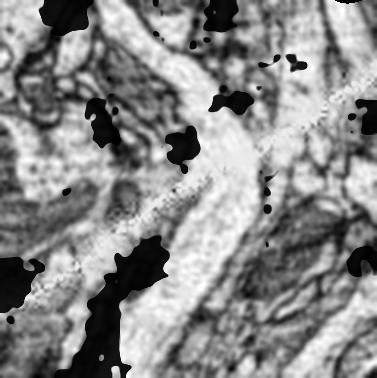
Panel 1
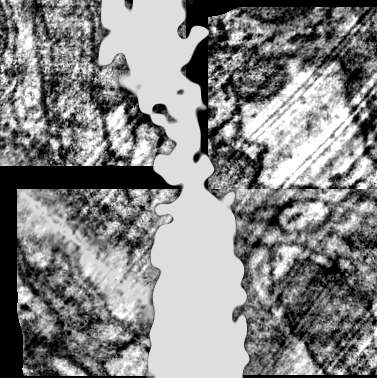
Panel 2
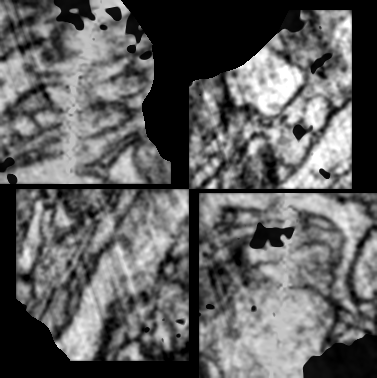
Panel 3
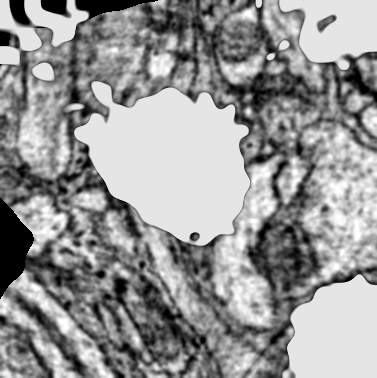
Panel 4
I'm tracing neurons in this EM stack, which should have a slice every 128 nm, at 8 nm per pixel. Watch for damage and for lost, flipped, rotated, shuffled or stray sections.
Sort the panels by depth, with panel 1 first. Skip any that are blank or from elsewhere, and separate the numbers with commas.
1, 3, 4, 2

